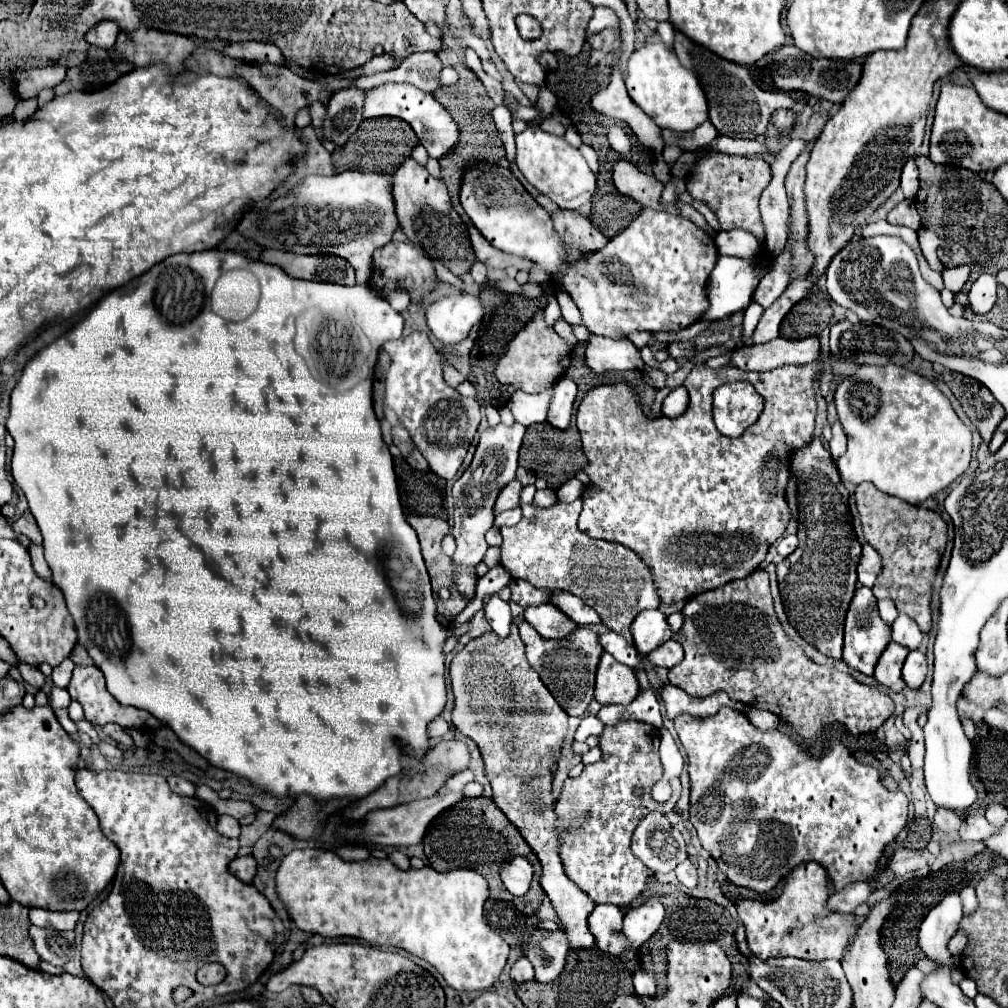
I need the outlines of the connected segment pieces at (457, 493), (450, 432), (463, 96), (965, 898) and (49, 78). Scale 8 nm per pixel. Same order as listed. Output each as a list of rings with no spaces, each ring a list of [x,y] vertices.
[[[499,423],[497,427],[489,427],[481,433],[475,457],[469,465],[469,469],[457,479],[453,485],[453,497],[455,497],[455,513],[453,513],[453,537],[457,541],[457,551],[451,557],[455,565],[453,573],[453,583],[451,587],[459,591],[467,601],[475,599],[475,585],[477,585],[477,575],[475,567],[483,561],[485,551],[489,549],[485,541],[485,533],[493,527],[493,505],[499,495],[499,491],[515,479],[517,471],[517,455],[521,447],[521,439],[525,435],[525,427],[515,423],[513,427],[505,427]]]
[[[413,331],[409,337],[387,341],[383,349],[391,357],[391,367],[385,377],[385,405],[397,413],[401,425],[411,433],[413,443],[427,459],[431,471],[443,479],[453,479],[479,427],[479,403],[461,397],[445,383],[441,355],[425,333]]]
[[[457,65],[457,71],[459,71],[459,87],[447,89],[447,95],[437,95],[437,101],[457,121],[461,135],[459,135],[457,149],[451,151],[449,155],[445,155],[439,163],[441,163],[441,179],[449,189],[451,203],[453,203],[455,211],[459,215],[463,215],[465,211],[459,203],[459,187],[461,187],[465,165],[471,165],[471,163],[477,163],[477,161],[491,161],[491,163],[499,163],[501,167],[509,167],[509,163],[505,159],[505,147],[503,147],[503,141],[499,137],[499,131],[495,129],[493,119],[487,115],[495,107],[495,103],[491,101],[483,83],[477,79],[477,75],[471,69],[467,69],[465,65]]]
[[[969,885],[961,891],[961,901],[963,901],[963,913],[971,915],[977,909],[977,897],[975,897],[975,889]]]
[[[45,65],[37,69],[27,69],[17,77],[17,91],[21,99],[35,97],[45,87],[55,87],[65,79],[65,67]]]

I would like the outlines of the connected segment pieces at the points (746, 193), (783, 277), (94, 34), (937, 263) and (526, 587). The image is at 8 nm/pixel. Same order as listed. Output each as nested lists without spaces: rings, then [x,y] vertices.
[[[717,153],[717,155],[711,155],[711,157],[699,159],[693,165],[689,179],[691,179],[687,183],[689,193],[697,201],[707,203],[715,211],[715,215],[721,223],[721,229],[729,231],[729,229],[741,227],[741,229],[751,231],[761,243],[765,241],[763,221],[761,221],[761,215],[759,215],[759,197],[761,197],[761,191],[769,185],[771,173],[769,173],[769,165],[763,159]]]
[[[787,243],[785,251],[779,257],[775,257],[771,269],[761,279],[761,283],[759,283],[759,287],[753,295],[753,299],[759,305],[769,307],[785,291],[785,287],[789,283],[789,273],[791,273],[791,259],[793,257],[791,257],[791,249],[789,249],[789,243]]]
[[[103,21],[99,25],[95,25],[93,29],[89,29],[85,33],[85,41],[103,49],[109,49],[115,45],[115,39],[119,35],[119,23],[115,21]]]
[[[922,227],[918,233],[920,248],[929,267],[932,270],[941,273],[945,267],[937,256],[937,249],[940,247],[940,243],[943,242],[943,240],[936,234],[931,234],[933,232],[924,227]]]
[[[513,579],[513,581],[509,583],[509,589],[511,589],[511,601],[519,603],[521,607],[541,605],[541,603],[547,603],[547,599],[549,599],[549,591],[535,589],[535,587],[533,587],[531,583],[527,583],[527,581]]]

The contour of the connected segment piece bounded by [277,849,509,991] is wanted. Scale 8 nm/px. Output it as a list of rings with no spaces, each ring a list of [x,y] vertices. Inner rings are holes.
[[[329,849],[291,851],[277,871],[277,893],[299,929],[321,937],[357,937],[373,945],[401,947],[431,963],[457,991],[485,991],[501,975],[509,945],[485,923],[483,903],[489,899],[487,881],[473,869],[439,873],[431,867],[407,871],[397,869],[389,859],[369,857],[365,861],[343,861]]]

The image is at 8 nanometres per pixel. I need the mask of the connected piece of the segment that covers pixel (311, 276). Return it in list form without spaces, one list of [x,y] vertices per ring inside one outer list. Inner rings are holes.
[[[267,249],[263,251],[261,261],[279,265],[295,279],[355,285],[353,267],[345,259],[335,255],[295,255],[279,249]]]

